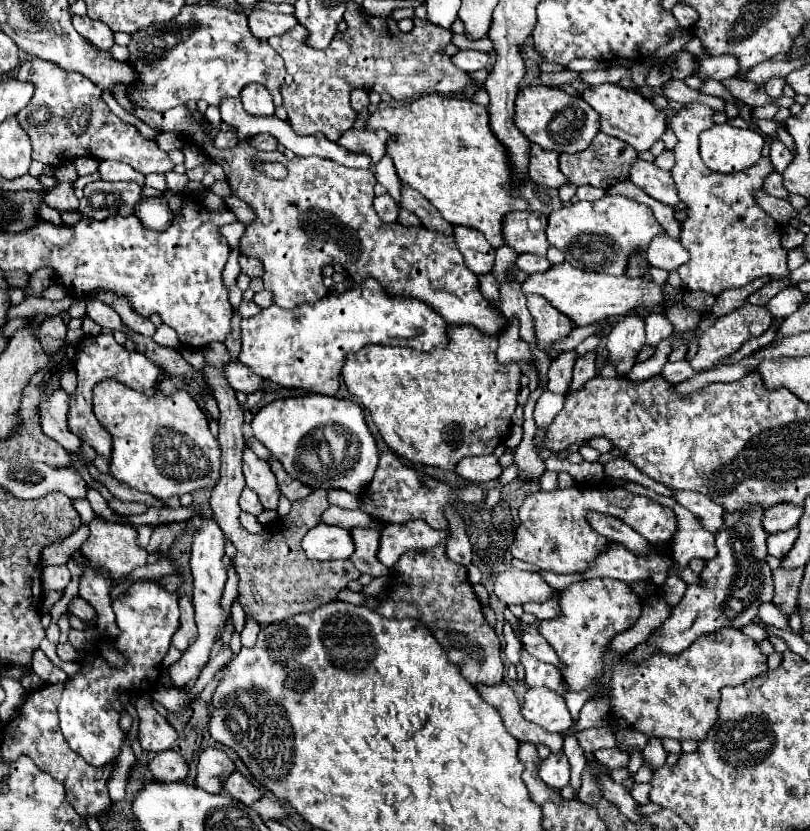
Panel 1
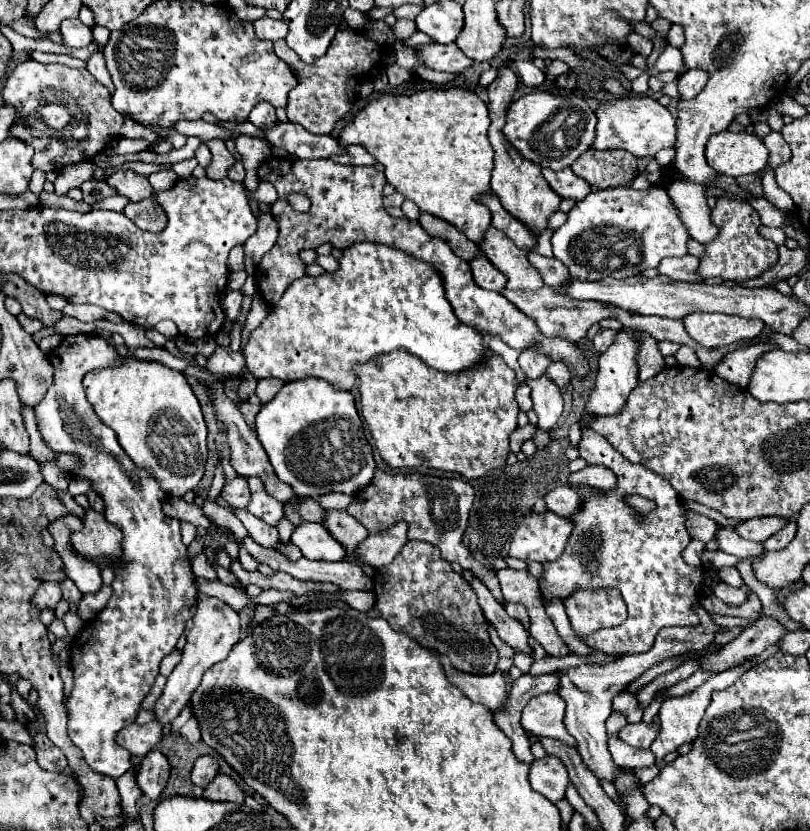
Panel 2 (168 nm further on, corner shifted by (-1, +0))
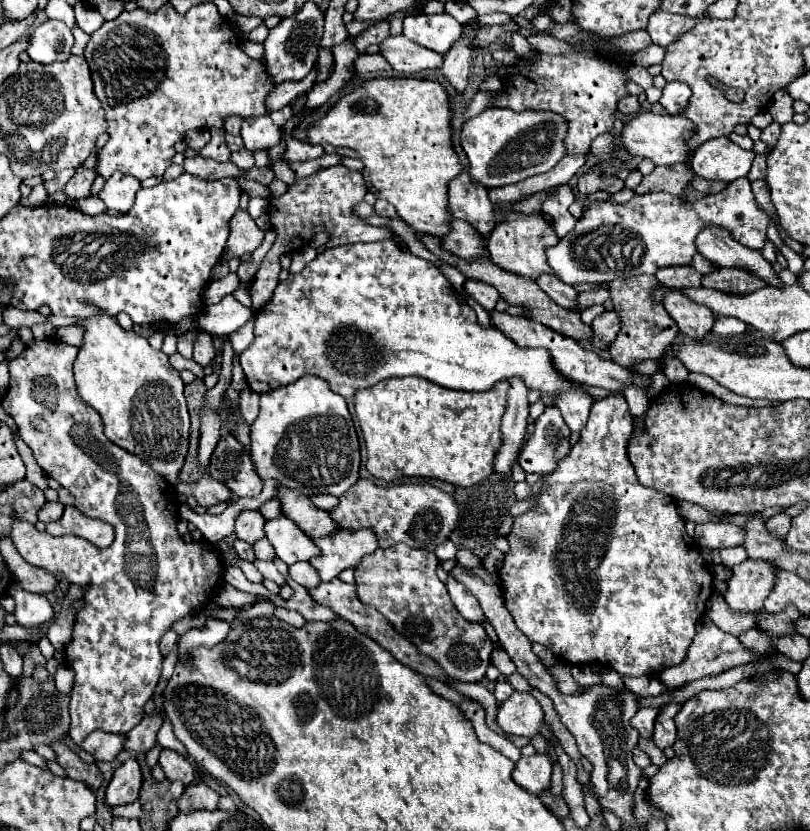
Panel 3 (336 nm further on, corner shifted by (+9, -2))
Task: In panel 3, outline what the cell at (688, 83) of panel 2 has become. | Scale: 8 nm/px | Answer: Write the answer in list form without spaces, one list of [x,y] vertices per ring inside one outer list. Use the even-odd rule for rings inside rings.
[[[670,81],[670,83],[666,83],[666,87],[662,91],[660,103],[670,115],[680,115],[680,111],[688,105],[690,95],[692,95],[692,91],[690,91],[690,87],[686,83]]]

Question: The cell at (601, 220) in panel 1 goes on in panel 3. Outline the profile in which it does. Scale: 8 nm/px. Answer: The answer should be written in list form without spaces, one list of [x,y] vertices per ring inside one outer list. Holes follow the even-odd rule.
[[[742,177],[732,181],[726,191],[692,203],[682,203],[670,193],[634,195],[626,203],[592,201],[570,233],[562,237],[558,245],[546,247],[546,255],[554,275],[568,285],[604,283],[638,273],[654,275],[656,269],[662,267],[688,265],[696,253],[694,237],[704,225],[724,227],[734,239],[760,251],[766,241],[768,221],[768,215],[754,203],[750,181]],[[650,213],[654,213],[654,217],[650,217]]]

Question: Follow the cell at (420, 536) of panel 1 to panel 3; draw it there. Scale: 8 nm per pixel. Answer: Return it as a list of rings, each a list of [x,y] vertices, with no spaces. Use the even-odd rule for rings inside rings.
[[[342,529],[338,535],[330,539],[316,539],[314,543],[320,547],[322,555],[314,557],[310,563],[322,581],[336,579],[344,569],[356,569],[366,555],[378,549],[378,537],[370,529]]]

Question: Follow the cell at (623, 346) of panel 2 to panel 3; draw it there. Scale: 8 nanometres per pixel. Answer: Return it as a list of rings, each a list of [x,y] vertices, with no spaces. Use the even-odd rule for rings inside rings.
[[[612,391],[608,397],[594,399],[588,423],[580,431],[578,443],[572,445],[570,453],[564,459],[558,461],[558,469],[548,475],[546,483],[542,485],[538,503],[530,511],[526,511],[524,515],[514,517],[514,525],[508,535],[510,553],[506,555],[506,561],[498,573],[502,579],[506,607],[512,613],[518,629],[530,641],[542,643],[544,647],[548,647],[550,651],[554,651],[560,659],[564,659],[568,663],[600,661],[600,663],[612,667],[614,671],[618,671],[620,675],[640,677],[640,675],[648,675],[652,669],[670,667],[670,665],[676,665],[684,659],[686,649],[694,639],[696,623],[702,617],[702,613],[706,611],[706,601],[714,593],[714,587],[712,587],[714,577],[710,575],[710,569],[706,567],[706,563],[700,555],[700,547],[686,535],[684,519],[678,515],[676,501],[670,499],[666,493],[644,487],[638,481],[630,459],[626,459],[626,439],[630,437],[630,431],[632,431],[630,409],[628,409],[628,403],[620,391]]]

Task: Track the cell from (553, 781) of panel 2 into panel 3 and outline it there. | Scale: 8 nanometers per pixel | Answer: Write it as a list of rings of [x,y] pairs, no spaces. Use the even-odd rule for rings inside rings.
[[[536,753],[532,757],[520,757],[512,779],[532,795],[540,795],[542,791],[550,789],[552,777],[552,759],[544,753]]]

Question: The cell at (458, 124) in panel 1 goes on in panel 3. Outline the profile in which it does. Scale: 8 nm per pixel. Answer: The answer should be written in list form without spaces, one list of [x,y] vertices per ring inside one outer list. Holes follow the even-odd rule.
[[[378,77],[356,87],[322,119],[310,125],[308,139],[314,145],[322,145],[326,153],[362,159],[366,165],[362,175],[368,189],[378,199],[392,203],[398,215],[418,233],[442,237],[450,233],[450,221],[454,219],[448,211],[448,183],[464,169],[452,145],[452,115],[450,95],[438,81],[420,81],[414,77]]]

